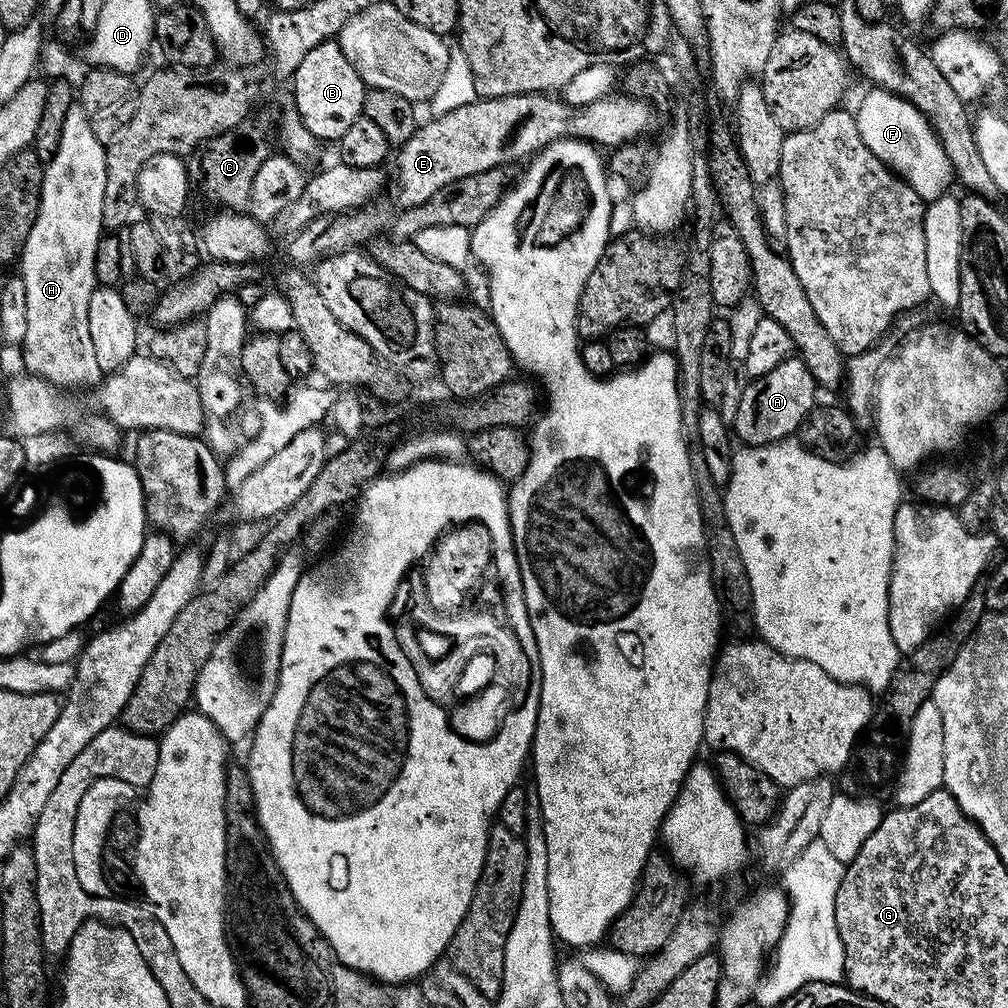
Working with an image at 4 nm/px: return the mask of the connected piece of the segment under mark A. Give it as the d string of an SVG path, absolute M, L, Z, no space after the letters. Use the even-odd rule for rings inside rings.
M793 354L787 360L778 362L778 366L774 366L774 370L770 370L765 376L749 379L745 383L734 425L735 439L744 440L740 442L745 445L755 446L795 437L817 403L816 392L818 393L816 379L812 377L810 370L806 370L806 362L799 355Z

